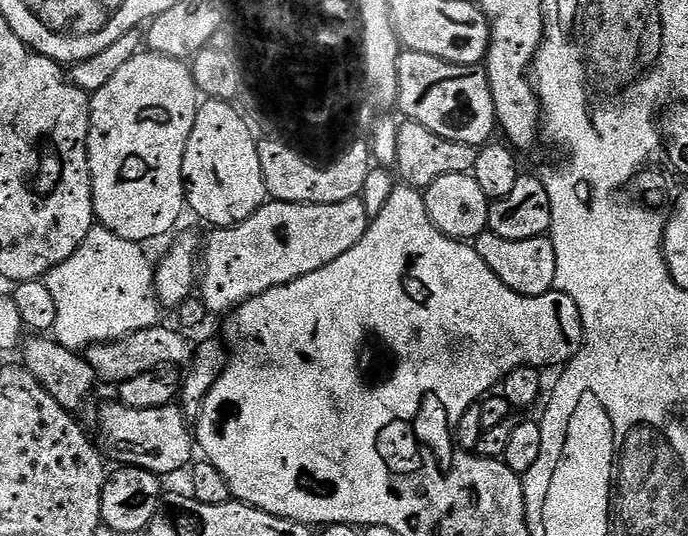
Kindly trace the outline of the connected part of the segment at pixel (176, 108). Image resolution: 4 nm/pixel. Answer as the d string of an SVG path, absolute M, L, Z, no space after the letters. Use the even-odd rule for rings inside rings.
M141 51L119 67L102 90L91 93L90 103L88 165L92 175L92 211L99 227L136 244L166 235L186 212L182 158L186 154L186 142L190 142L190 130L194 130L198 107L191 67L183 60Z

